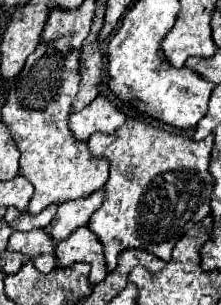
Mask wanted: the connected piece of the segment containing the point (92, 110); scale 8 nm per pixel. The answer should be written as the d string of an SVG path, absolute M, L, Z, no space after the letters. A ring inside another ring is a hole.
M98 95L88 107L70 115L70 129L74 129L76 139L88 141L92 133L116 131L124 121L126 117L118 103L108 95Z

